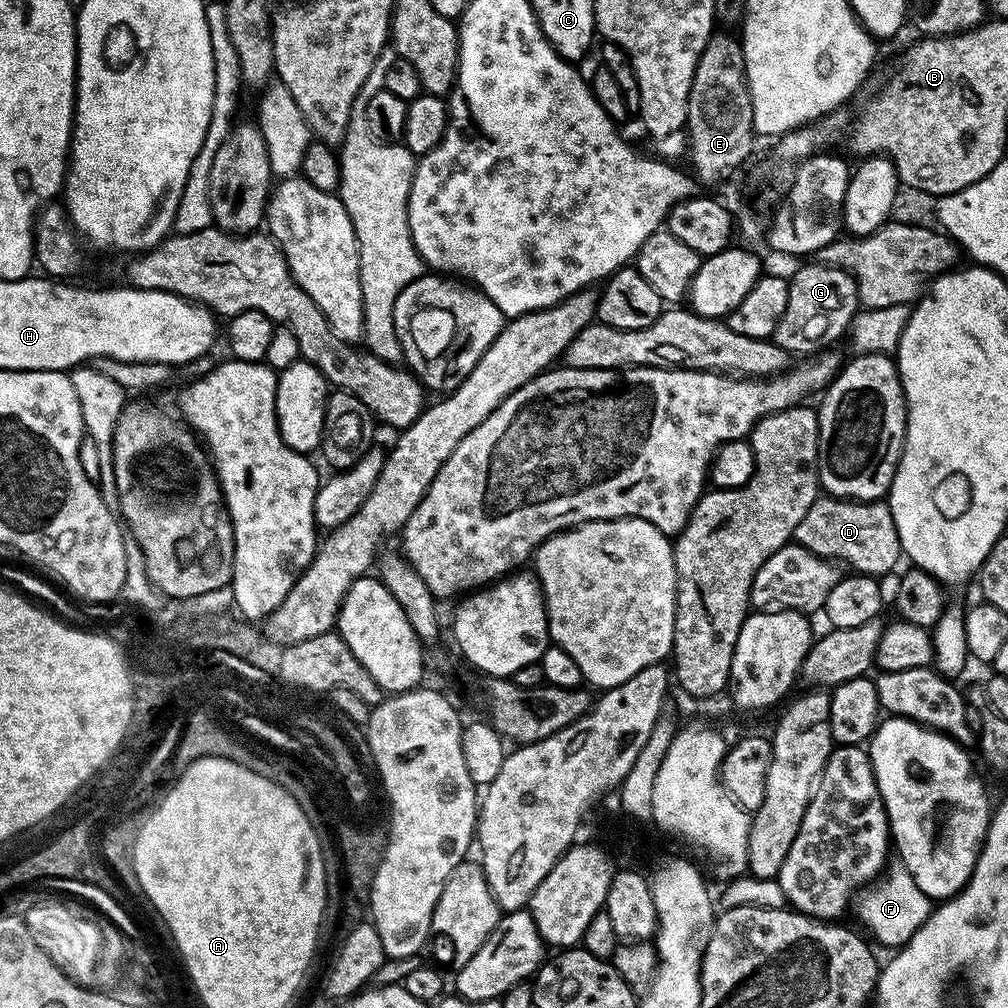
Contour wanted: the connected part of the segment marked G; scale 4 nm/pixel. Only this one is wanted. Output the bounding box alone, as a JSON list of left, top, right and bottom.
[771,262,861,358]

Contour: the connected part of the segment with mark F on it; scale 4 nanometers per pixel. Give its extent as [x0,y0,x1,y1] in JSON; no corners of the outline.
[854,862,934,950]

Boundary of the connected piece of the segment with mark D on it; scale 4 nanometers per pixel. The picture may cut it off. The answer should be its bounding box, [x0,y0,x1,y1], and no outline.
[792,495,902,576]

